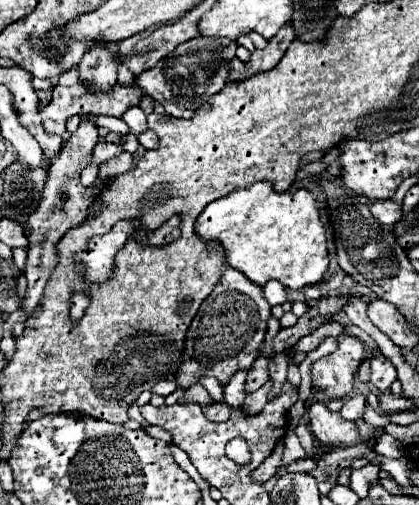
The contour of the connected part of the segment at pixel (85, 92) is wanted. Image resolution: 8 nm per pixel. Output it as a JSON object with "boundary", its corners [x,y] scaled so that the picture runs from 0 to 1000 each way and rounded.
{"boundary":[[[172,133],[167,141],[158,141],[153,149],[143,149],[138,168],[124,180],[124,200],[105,212],[105,251],[115,263],[153,263],[158,255],[158,240],[177,228],[196,228],[196,224],[224,224],[224,228],[267,228],[267,232],[291,232],[291,224],[310,212],[310,208],[329,208],[339,192],[339,176],[329,168],[320,172],[286,172],[277,168],[263,184],[234,184],[234,180],[215,180],[210,168],[196,168],[186,160],[186,137]]]}

